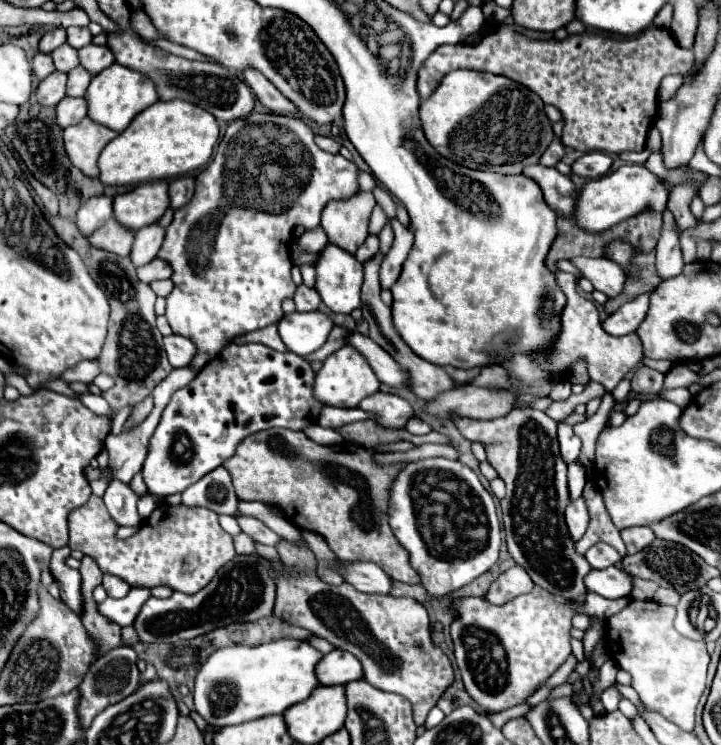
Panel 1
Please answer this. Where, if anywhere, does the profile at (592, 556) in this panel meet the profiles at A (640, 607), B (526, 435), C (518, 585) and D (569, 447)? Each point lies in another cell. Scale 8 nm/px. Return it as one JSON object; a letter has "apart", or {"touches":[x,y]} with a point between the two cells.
{"A":"apart","B":{"touches":[587,561]},"C":"apart","D":"apart"}

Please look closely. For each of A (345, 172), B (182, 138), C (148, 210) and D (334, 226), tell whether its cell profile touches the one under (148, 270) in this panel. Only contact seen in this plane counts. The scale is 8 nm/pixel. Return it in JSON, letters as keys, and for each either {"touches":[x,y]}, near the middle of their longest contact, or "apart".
{"A":{"touches":[168,263]},"B":"apart","C":"apart","D":"apart"}

